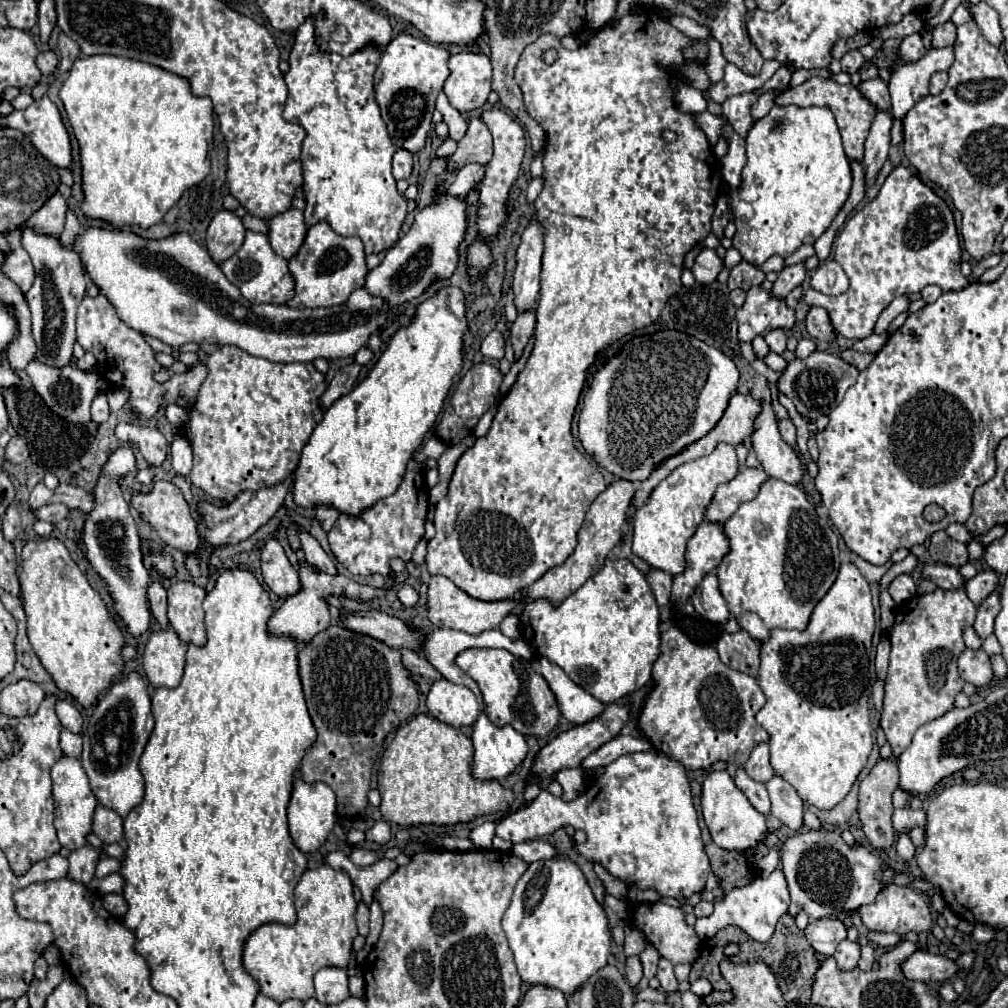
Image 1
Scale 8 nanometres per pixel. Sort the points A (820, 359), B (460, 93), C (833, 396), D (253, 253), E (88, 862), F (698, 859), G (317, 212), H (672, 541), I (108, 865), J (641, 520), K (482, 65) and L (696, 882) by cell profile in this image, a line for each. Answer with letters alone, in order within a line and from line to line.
A C
B K
D
E
F L
G
H J
I

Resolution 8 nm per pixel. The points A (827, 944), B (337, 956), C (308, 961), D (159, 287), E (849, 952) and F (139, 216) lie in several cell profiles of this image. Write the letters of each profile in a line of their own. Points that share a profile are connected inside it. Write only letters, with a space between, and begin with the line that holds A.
A
B C
D
E
F

